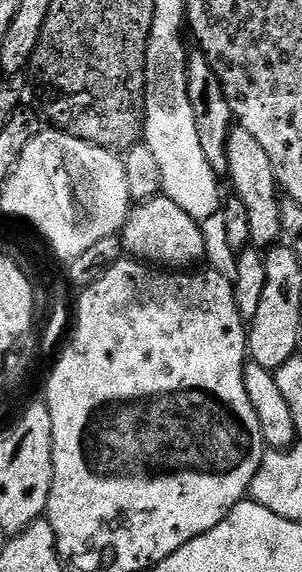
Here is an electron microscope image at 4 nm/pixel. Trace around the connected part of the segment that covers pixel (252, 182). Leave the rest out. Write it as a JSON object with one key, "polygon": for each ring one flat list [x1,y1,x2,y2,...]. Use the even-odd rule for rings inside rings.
{"polygon":[[238,126,232,127,227,143,227,153,229,154,229,170,227,176,233,187,234,195,245,202,245,210,249,214,249,234,251,244,260,250,270,249,280,243,283,231,281,230,281,189,278,180,275,178,273,162,269,162,269,154,265,154,249,134,249,130]]}

